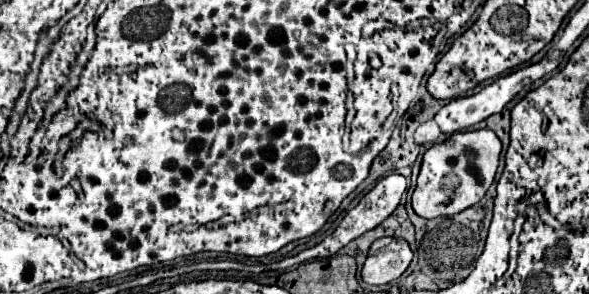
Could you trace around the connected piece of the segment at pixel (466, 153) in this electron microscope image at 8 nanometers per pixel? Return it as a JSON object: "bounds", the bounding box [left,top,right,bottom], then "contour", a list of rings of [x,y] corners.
{"bounds":[412,128,501,218],"contour":[[[489,128],[455,132],[445,142],[433,144],[421,164],[417,186],[412,195],[412,208],[421,218],[455,216],[477,204],[493,184],[501,156],[501,140]]]}

